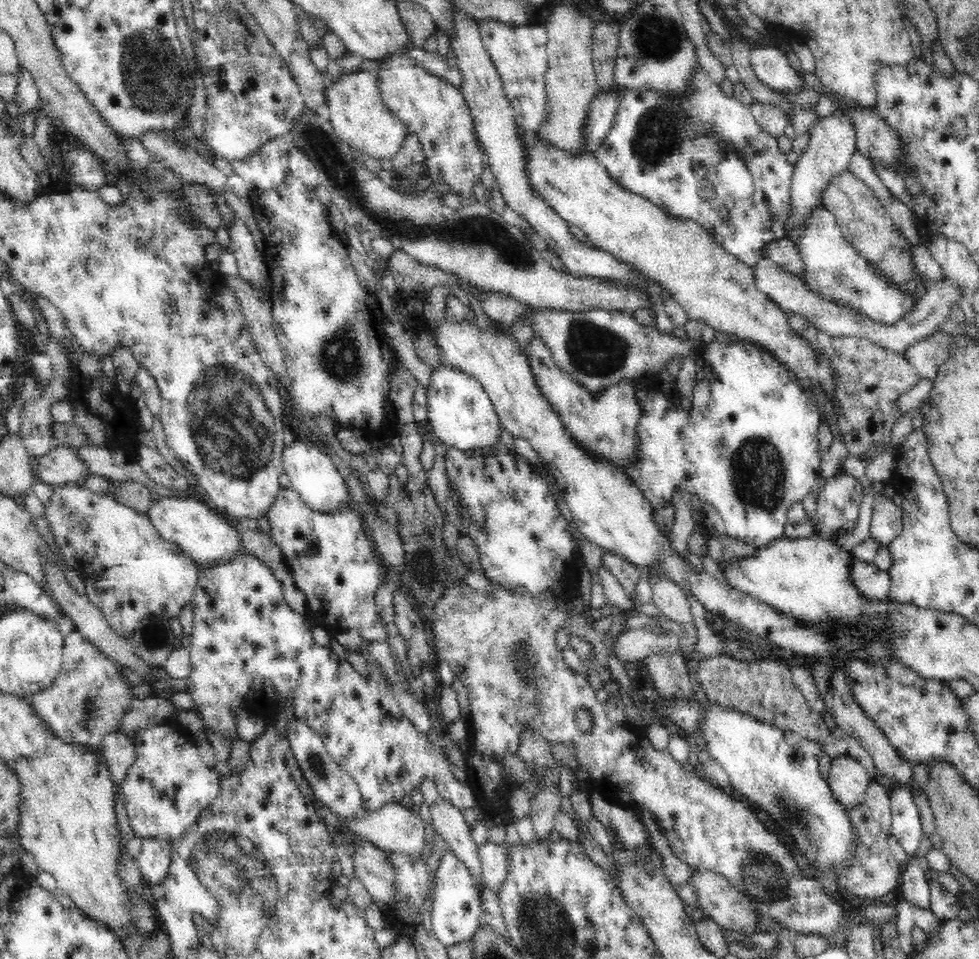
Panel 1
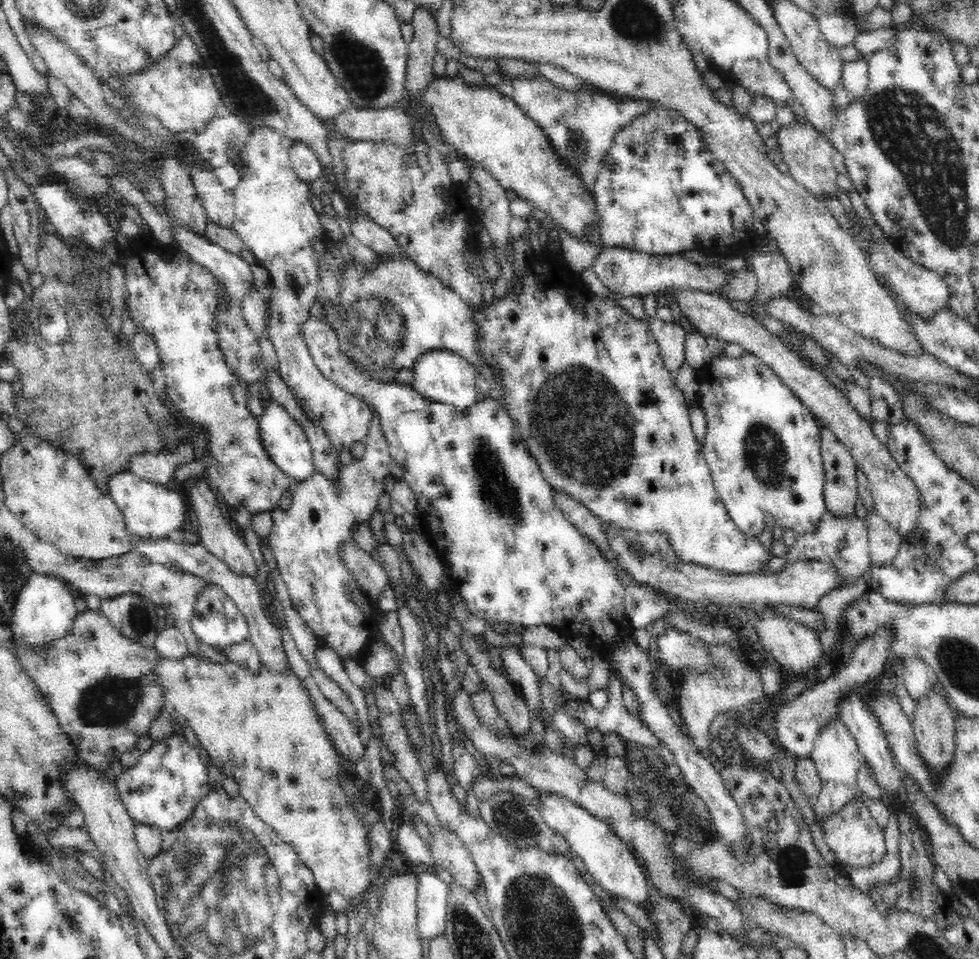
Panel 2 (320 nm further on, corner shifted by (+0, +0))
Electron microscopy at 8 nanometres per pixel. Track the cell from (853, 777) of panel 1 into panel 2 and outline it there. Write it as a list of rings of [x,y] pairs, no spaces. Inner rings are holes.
[[[834,720],[833,723],[822,730],[821,735],[814,742],[814,748],[809,757],[816,763],[821,778],[821,790],[818,794],[818,801],[813,805],[813,808],[816,812],[818,824],[822,824],[830,814],[838,812],[861,794],[857,785],[857,774],[862,759],[856,739],[851,735],[842,720]]]

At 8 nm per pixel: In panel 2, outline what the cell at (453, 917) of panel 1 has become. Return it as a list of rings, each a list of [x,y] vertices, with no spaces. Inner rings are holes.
[[[418,873],[417,878],[418,929],[421,938],[430,941],[445,934],[451,884],[435,873]]]

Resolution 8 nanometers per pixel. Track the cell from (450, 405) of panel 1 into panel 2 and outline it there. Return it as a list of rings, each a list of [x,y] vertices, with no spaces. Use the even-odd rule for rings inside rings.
[[[450,351],[426,352],[426,355],[417,360],[417,364],[411,369],[415,375],[411,388],[426,401],[454,407],[459,413],[468,411],[478,403],[476,372],[470,366],[470,362]]]

